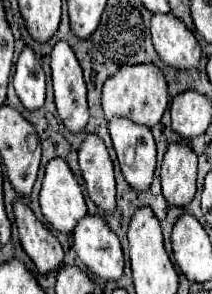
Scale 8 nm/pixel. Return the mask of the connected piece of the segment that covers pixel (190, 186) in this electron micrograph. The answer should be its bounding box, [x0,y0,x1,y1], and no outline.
[160,144,196,206]

